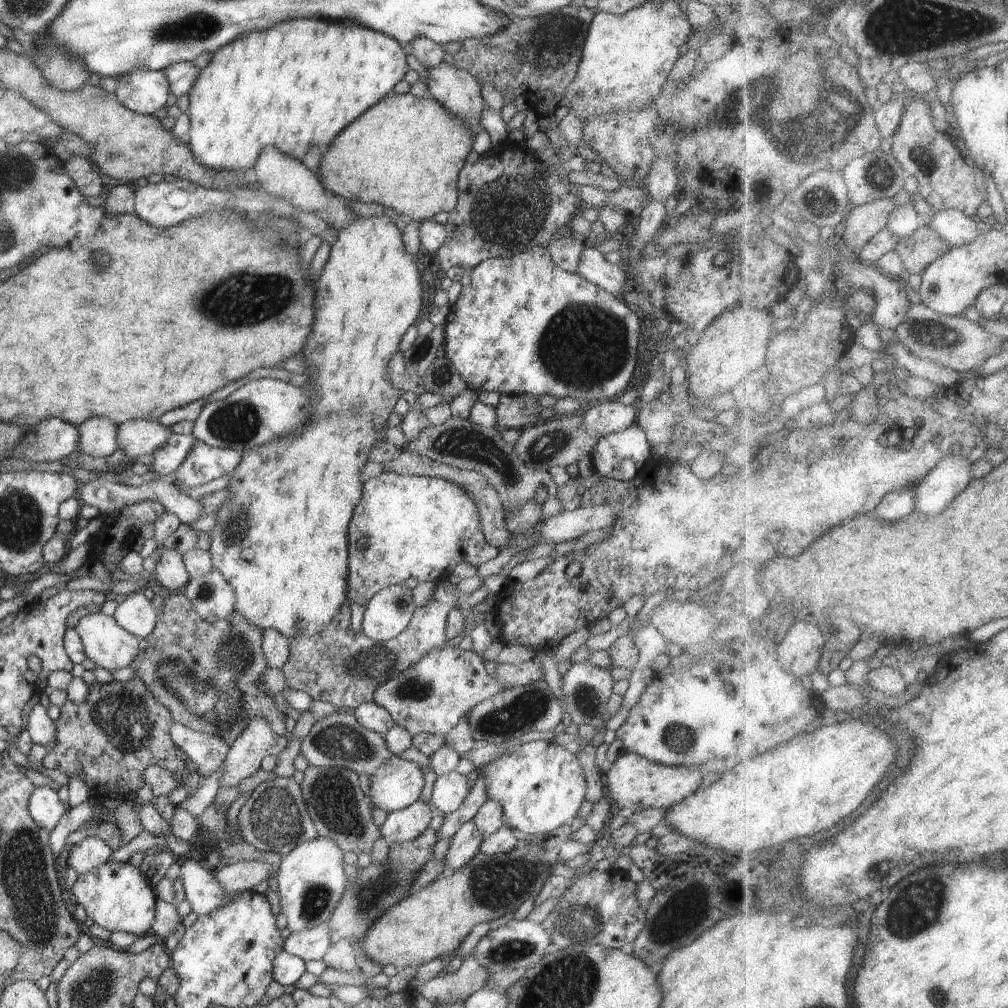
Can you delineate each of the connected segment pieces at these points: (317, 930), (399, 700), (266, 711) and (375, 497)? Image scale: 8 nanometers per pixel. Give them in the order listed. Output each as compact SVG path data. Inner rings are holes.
M327 921L314 928L291 932L285 941L283 951L305 962L323 959L332 940L329 924Z
M446 642L441 648L432 648L417 664L406 668L400 672L399 676L394 676L386 680L373 691L372 702L382 706L392 716L394 724L404 728L408 734L416 737L418 734L432 734L445 736L458 722L466 712L473 708L478 702L491 698L508 690L496 676L488 674L485 660L480 658L476 652L464 651L461 648L454 647L450 642Z
M173 593L164 599L163 606L157 609L156 626L154 632L150 632L150 636L144 636L138 640L138 654L134 658L134 662L130 666L138 674L138 678L146 684L146 687L152 696L170 710L170 715L175 722L185 725L188 729L220 736L224 738L228 745L240 736L240 732L248 726L248 722L258 716L264 714L271 727L278 736L284 737L287 730L284 721L278 710L278 706L274 702L272 696L266 694L266 690L262 690L260 678L268 667L264 652L262 652L262 630L254 624L250 624L242 614L238 612L230 612L230 616L226 616L226 620L218 620L218 622L206 622L198 616L193 608L190 600L184 594ZM182 656L182 664L188 666L200 666L202 670L218 670L218 674L226 674L232 672L230 680L232 684L238 688L238 724L232 726L224 726L216 728L214 724L206 722L202 716L192 714L180 698L176 698L162 682L162 674L160 674L160 666L164 662L180 662ZM240 698L242 698L242 706L240 706Z
M384 471L362 486L362 494L349 526L349 558L346 600L350 605L352 632L362 631L363 612L370 598L386 586L404 583L409 578L437 584L461 562L478 569L498 556L499 549L488 546L481 530L476 502L458 484L435 477L398 475Z

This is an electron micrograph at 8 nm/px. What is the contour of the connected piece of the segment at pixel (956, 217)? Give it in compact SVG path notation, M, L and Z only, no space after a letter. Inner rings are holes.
M957 209L935 211L926 226L934 228L952 247L971 244L982 232L972 216Z

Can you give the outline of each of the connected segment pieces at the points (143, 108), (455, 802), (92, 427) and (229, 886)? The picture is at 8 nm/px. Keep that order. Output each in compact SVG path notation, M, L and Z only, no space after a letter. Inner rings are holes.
M132 70L117 80L115 96L130 111L152 115L167 106L170 84L162 71Z
M457 771L436 776L432 789L431 804L442 815L455 812L460 808L470 790L468 778L458 774Z
M93 417L78 426L81 435L79 453L94 457L110 457L119 448L118 426L105 417Z
M242 860L236 864L224 864L214 874L225 891L234 896L253 891L260 882L268 881L271 878L270 868L269 864Z

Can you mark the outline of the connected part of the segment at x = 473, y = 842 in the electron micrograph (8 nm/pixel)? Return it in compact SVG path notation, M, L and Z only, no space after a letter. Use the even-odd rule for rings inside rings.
M470 820L466 824L462 824L456 834L451 837L448 854L444 858L447 865L444 874L450 874L463 868L479 852L479 846L483 842L483 834L474 828L476 826Z

